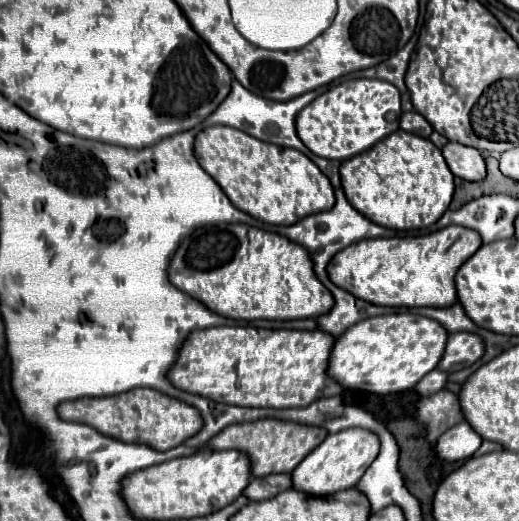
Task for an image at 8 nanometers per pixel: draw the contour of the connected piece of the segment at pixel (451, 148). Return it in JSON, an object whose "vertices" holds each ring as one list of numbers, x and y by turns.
{"vertices":[[447,143,443,149,443,157,453,175,467,181,481,181,487,175,485,159,475,147,467,147,461,143]]}

